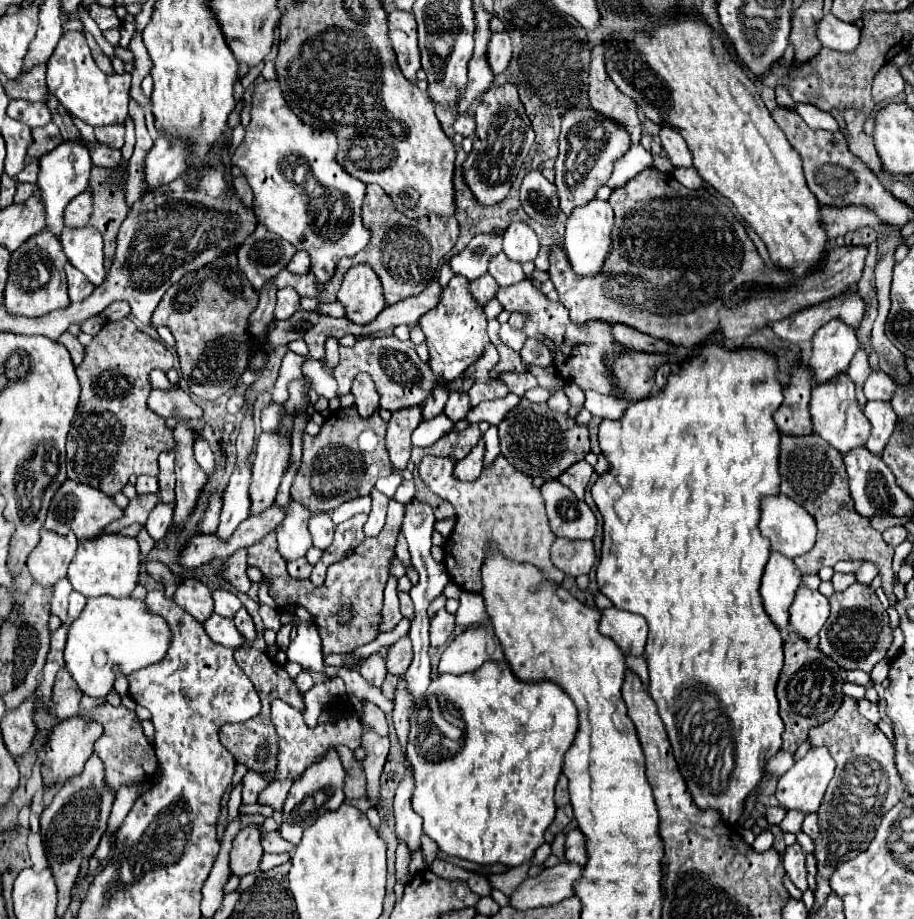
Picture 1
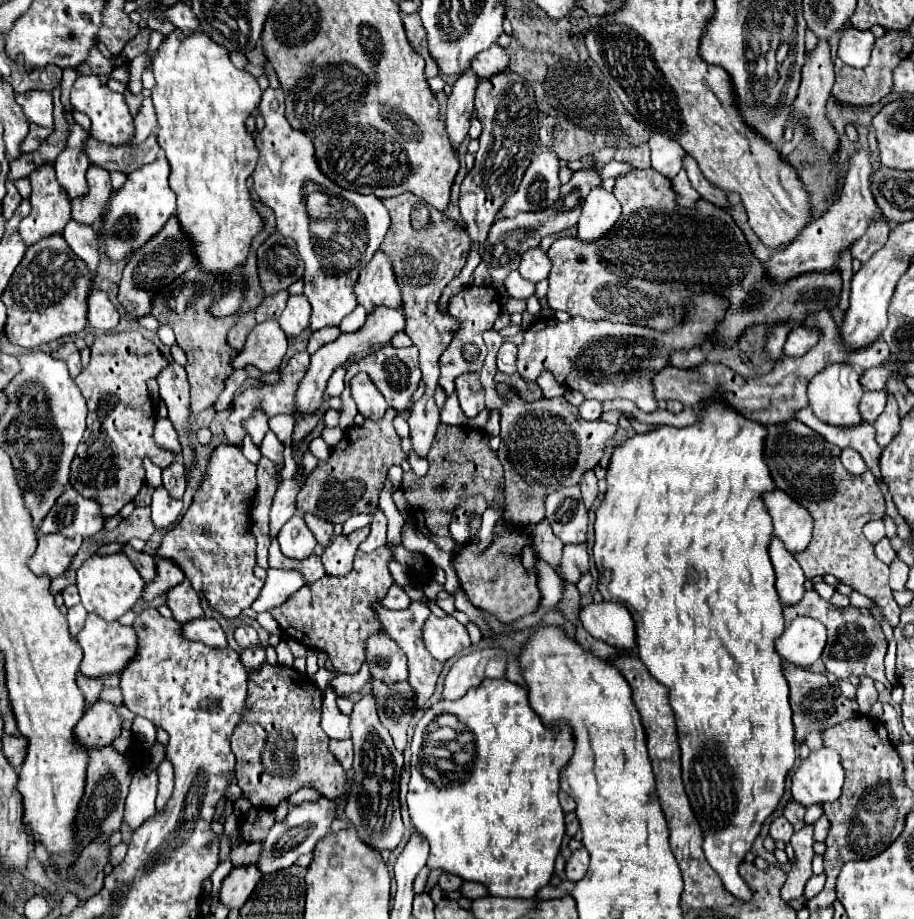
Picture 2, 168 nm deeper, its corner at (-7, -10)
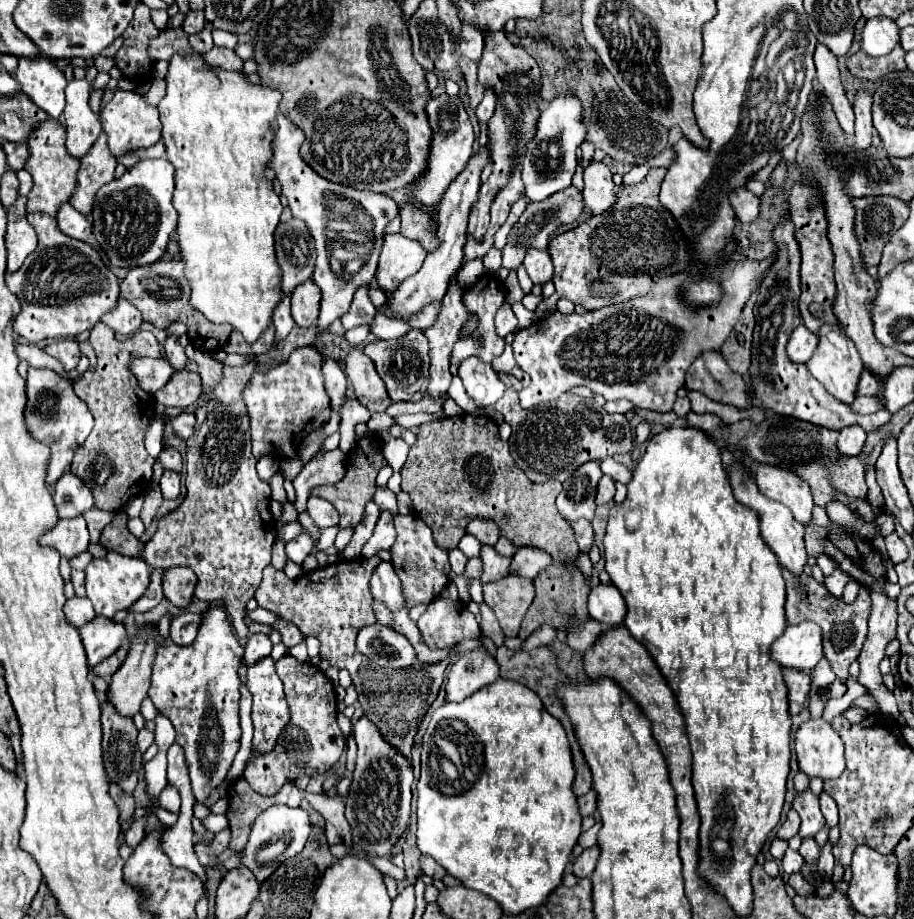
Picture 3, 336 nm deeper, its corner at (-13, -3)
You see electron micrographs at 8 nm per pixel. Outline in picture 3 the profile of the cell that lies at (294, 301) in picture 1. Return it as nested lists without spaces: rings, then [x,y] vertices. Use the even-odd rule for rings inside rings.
[[[307,280],[303,284],[299,284],[293,294],[291,294],[291,314],[297,326],[301,328],[309,328],[317,324],[317,316],[319,316],[319,300],[321,300],[321,292],[315,286],[313,280]]]

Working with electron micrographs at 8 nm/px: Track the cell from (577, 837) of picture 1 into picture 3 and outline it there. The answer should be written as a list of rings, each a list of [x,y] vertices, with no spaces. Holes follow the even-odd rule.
[[[593,846],[593,848],[587,848],[583,850],[575,862],[573,862],[573,874],[577,878],[589,878],[595,870],[595,864],[597,864],[597,858],[599,858],[599,846]]]

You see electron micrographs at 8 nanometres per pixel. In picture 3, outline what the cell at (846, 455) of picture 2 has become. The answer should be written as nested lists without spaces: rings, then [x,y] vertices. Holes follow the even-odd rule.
[[[849,426],[849,428],[843,428],[839,432],[839,438],[851,438],[851,454],[859,454],[865,446],[867,434],[859,426]]]

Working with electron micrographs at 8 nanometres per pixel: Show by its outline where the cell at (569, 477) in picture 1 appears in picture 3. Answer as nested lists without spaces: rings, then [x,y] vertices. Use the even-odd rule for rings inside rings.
[[[603,474],[599,484],[597,484],[597,504],[605,504],[605,502],[611,502],[615,496],[615,482],[611,476]]]

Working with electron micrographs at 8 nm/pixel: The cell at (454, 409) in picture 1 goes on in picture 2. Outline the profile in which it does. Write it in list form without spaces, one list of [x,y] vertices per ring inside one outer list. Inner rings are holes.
[[[463,373],[455,379],[455,393],[467,417],[477,417],[485,409],[485,391],[479,373]]]

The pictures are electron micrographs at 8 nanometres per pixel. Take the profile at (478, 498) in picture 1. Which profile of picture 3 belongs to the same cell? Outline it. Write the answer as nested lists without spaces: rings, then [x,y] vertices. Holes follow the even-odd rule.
[[[507,574],[501,580],[483,584],[483,598],[497,614],[505,636],[517,636],[521,620],[535,598],[535,584],[531,578]]]

